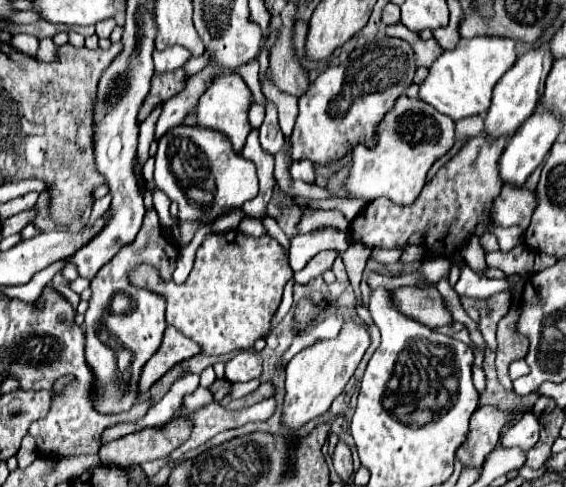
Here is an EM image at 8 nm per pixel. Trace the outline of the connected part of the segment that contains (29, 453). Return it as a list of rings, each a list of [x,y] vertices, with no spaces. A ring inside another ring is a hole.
[[[26,436],[22,440],[22,446],[20,446],[16,458],[18,458],[18,466],[20,468],[26,468],[26,466],[30,466],[36,460],[36,442],[34,442],[32,436]]]

